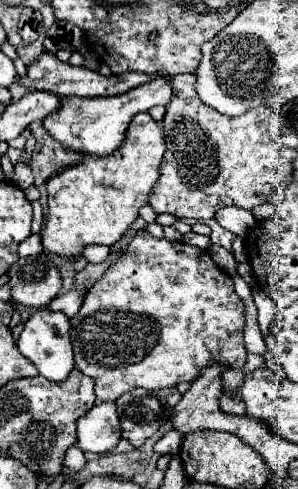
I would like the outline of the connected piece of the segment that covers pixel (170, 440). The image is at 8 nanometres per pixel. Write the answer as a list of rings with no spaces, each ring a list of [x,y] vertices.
[[[169,431],[163,439],[155,443],[155,451],[163,455],[177,455],[181,449],[181,441],[183,441],[183,435],[179,435],[177,431]]]

